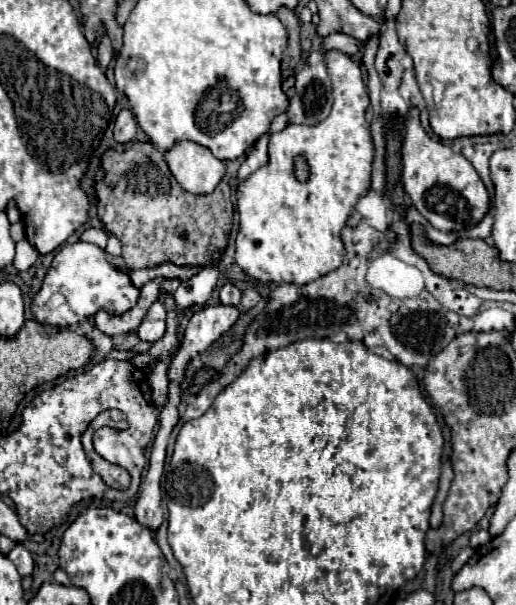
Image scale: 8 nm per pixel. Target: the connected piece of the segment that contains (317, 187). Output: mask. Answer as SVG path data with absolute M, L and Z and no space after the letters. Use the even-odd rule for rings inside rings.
M329 51L325 55L327 71L333 81L333 109L325 121L313 127L301 127L289 123L283 131L273 133L269 141L269 161L259 167L245 183L237 187L237 255L235 263L253 279L263 283L311 283L329 271L337 269L343 261L345 249L339 233L347 217L355 211L355 201L371 187L371 163L373 141L367 133L365 111L369 107L367 87L359 65L345 53ZM303 155L309 165L309 179L299 181L295 175L295 157Z

